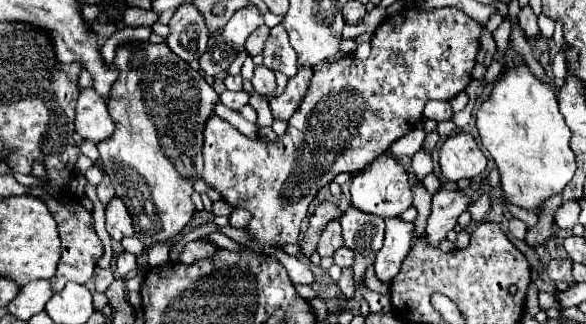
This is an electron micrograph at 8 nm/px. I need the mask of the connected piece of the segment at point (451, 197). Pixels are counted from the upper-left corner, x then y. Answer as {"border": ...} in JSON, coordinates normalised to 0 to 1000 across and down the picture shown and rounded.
{"border":[[[753,580],[739,605],[735,667],[732,667],[729,704],[725,704],[729,759],[749,765],[749,753],[763,735],[766,710],[776,704],[776,685],[787,667],[787,654],[797,648],[800,623],[804,623],[804,611],[794,605],[790,593],[759,586],[759,580]]]}

